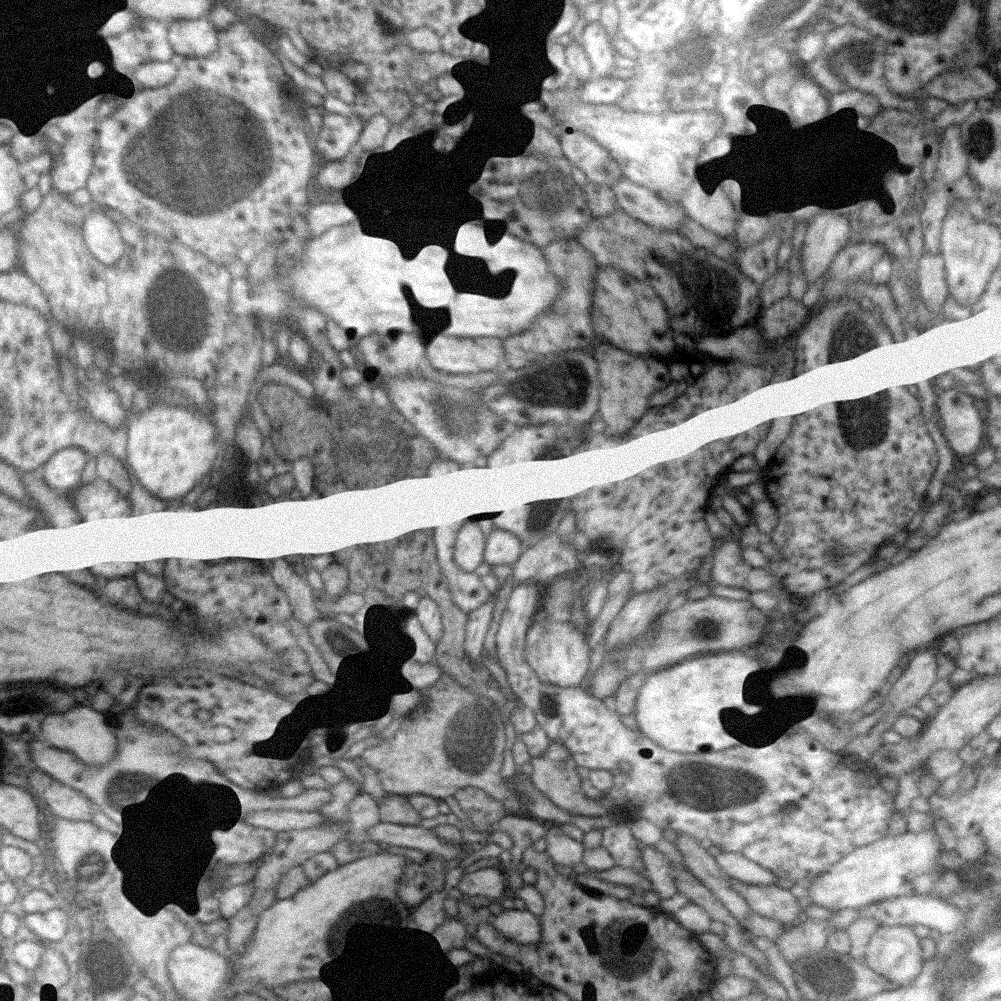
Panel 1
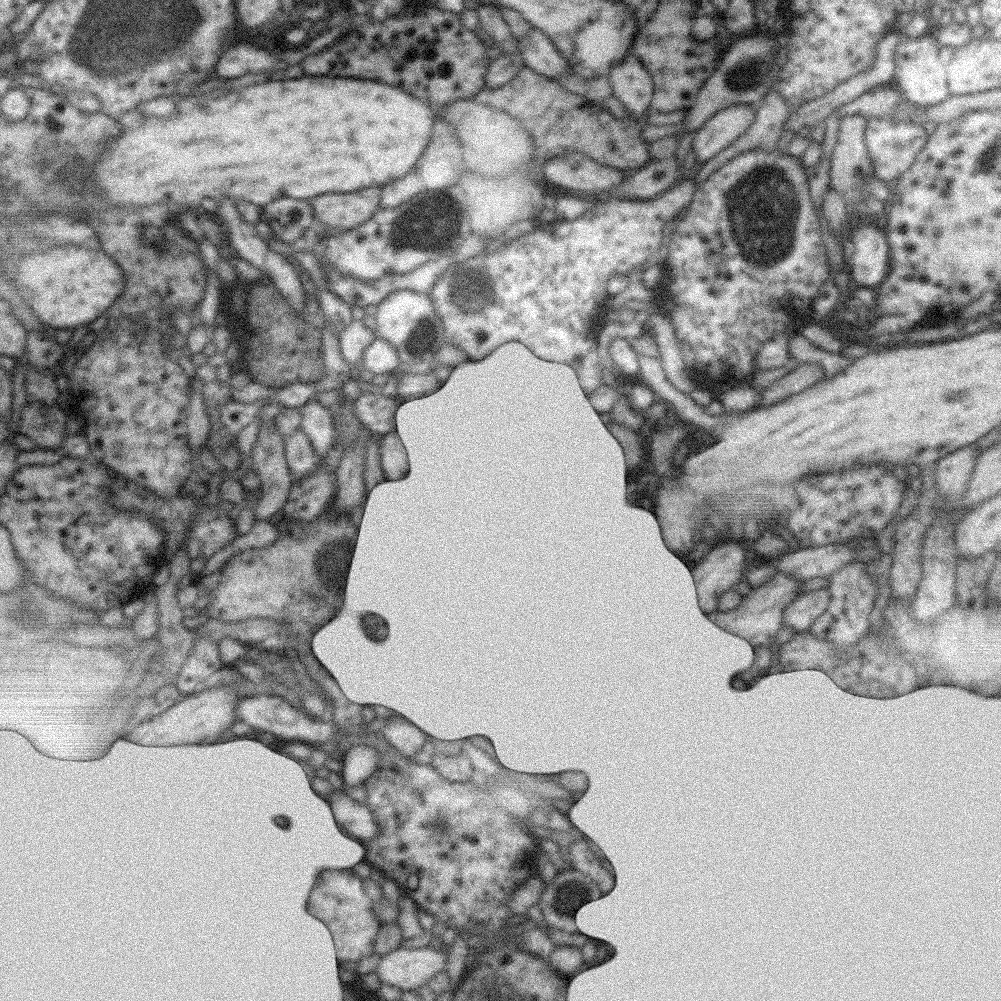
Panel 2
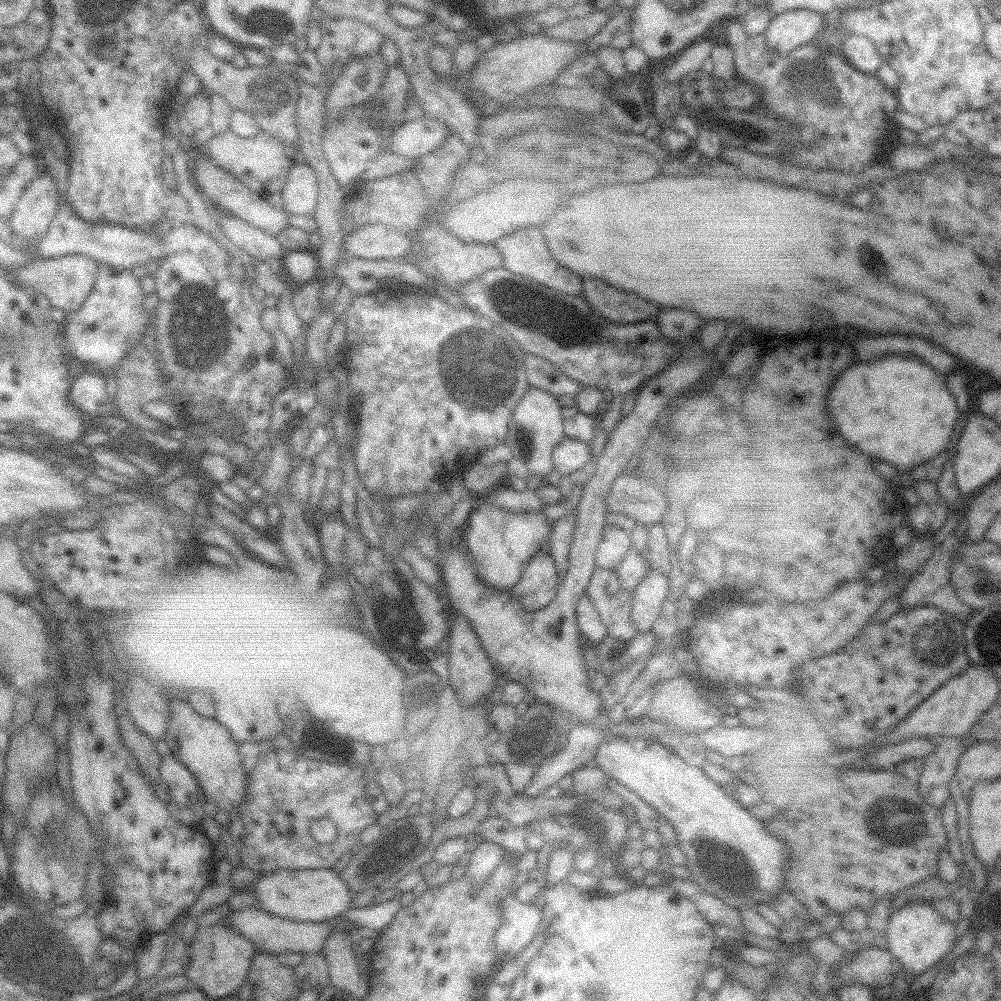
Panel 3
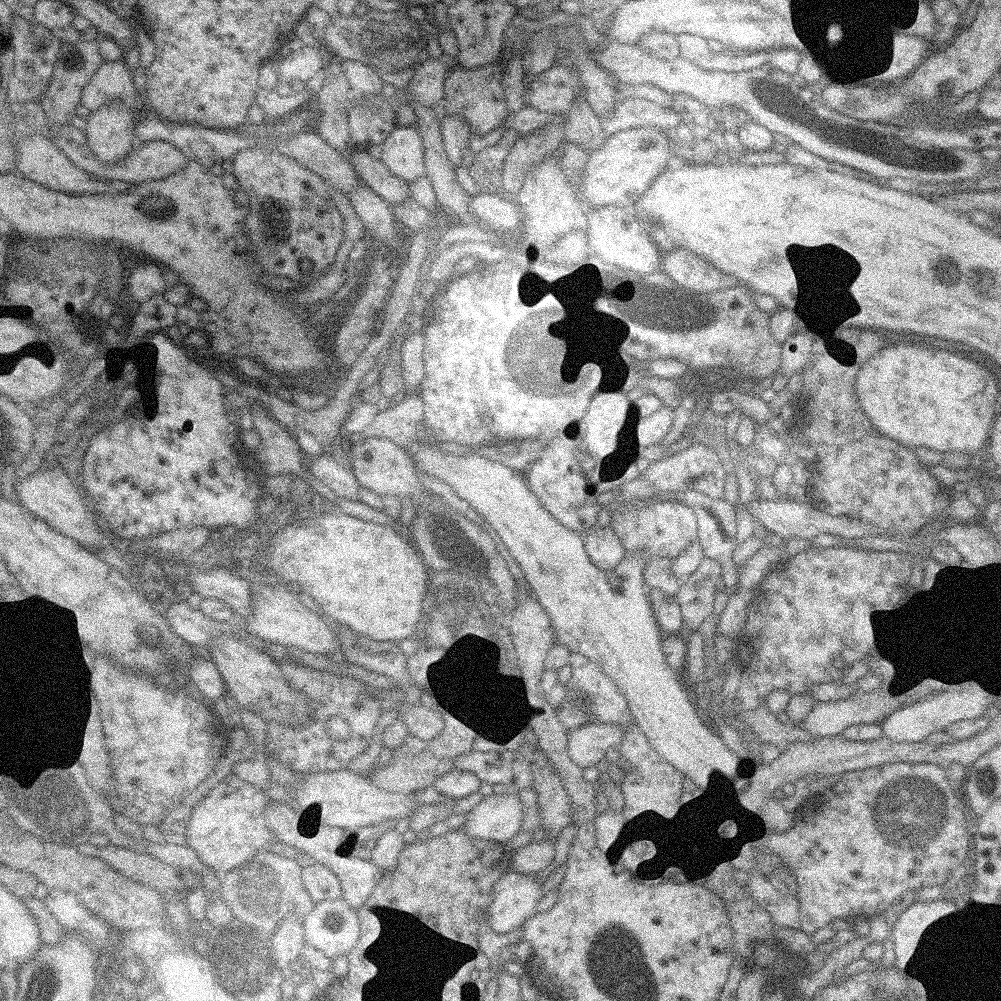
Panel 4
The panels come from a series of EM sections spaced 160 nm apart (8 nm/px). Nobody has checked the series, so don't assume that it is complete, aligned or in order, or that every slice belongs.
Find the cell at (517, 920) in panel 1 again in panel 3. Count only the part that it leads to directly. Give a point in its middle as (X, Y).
(522, 924)

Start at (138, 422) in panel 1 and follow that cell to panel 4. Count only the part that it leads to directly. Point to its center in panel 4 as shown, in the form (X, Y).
(919, 397)

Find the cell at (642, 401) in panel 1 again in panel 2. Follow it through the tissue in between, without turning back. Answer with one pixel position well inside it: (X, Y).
(492, 204)

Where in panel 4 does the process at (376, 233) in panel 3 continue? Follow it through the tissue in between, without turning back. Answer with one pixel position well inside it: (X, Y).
(502, 217)

